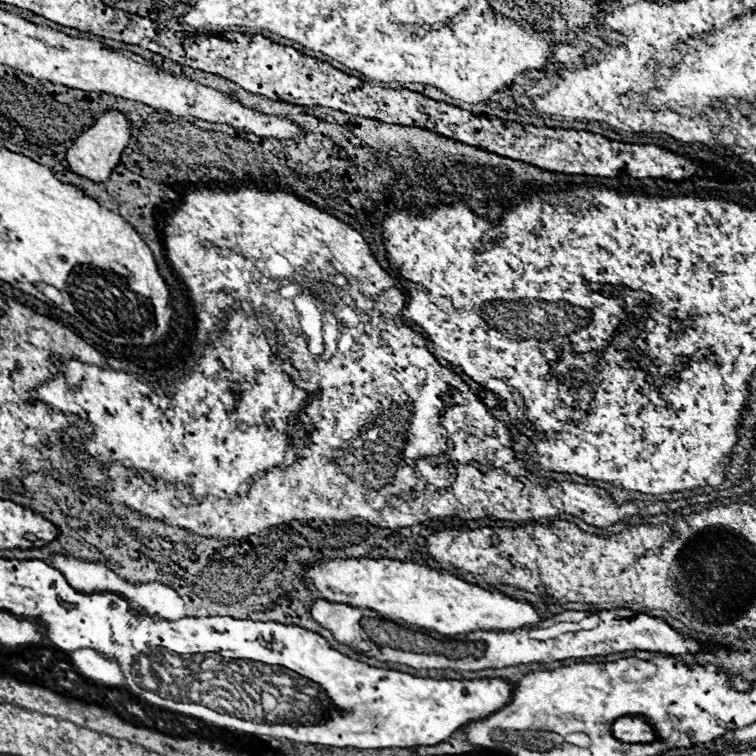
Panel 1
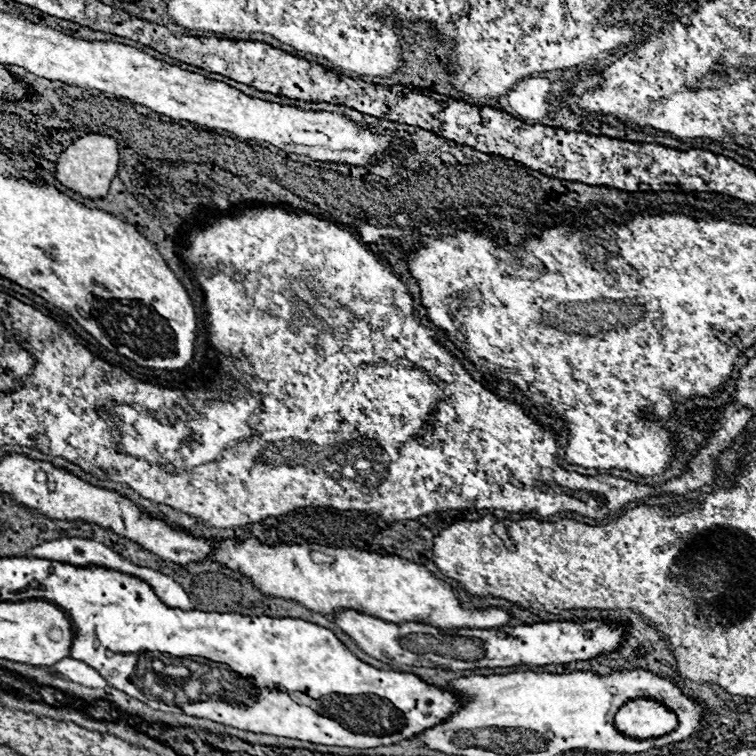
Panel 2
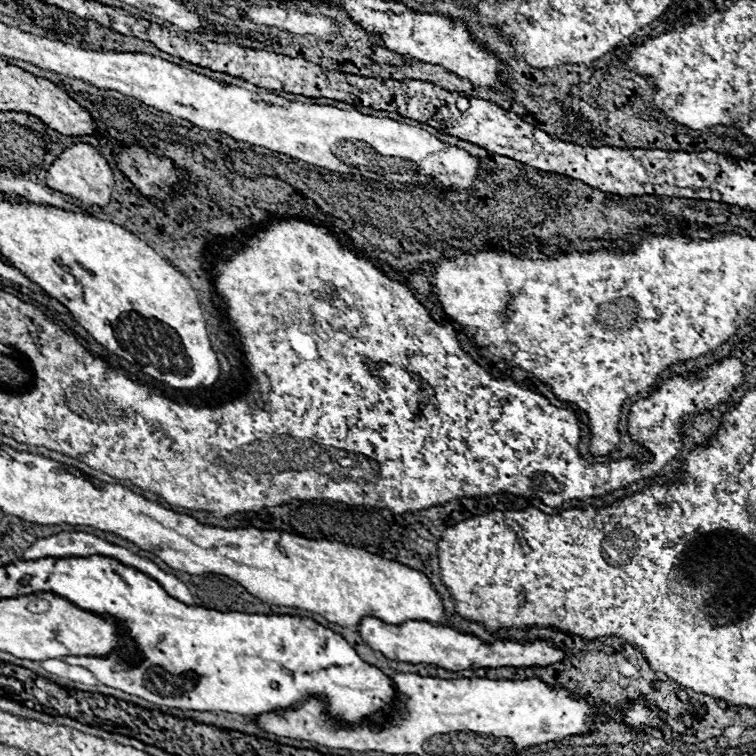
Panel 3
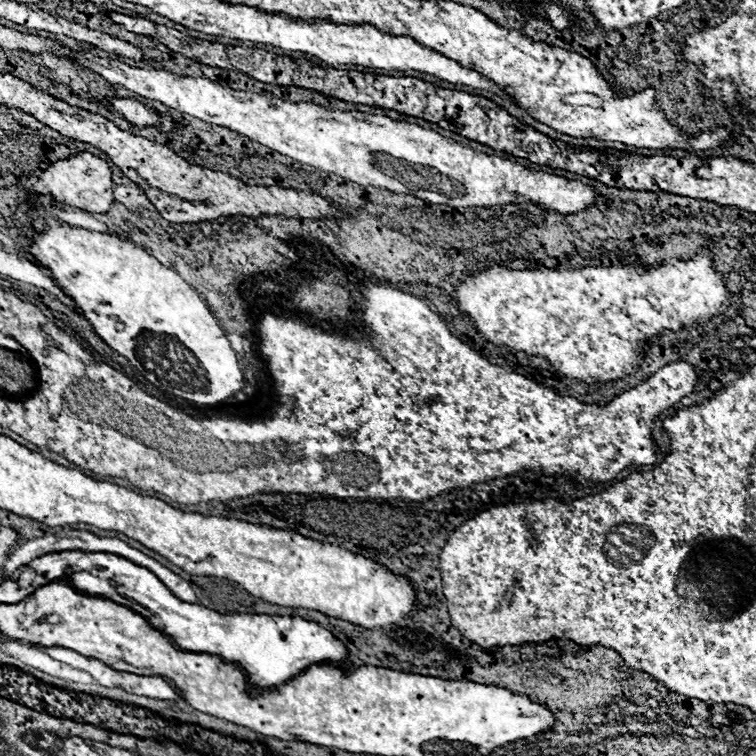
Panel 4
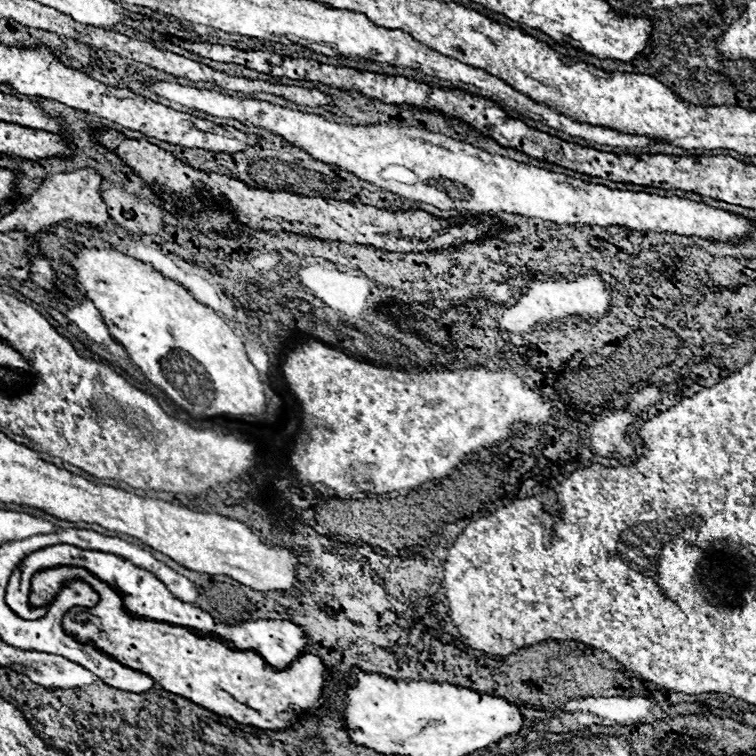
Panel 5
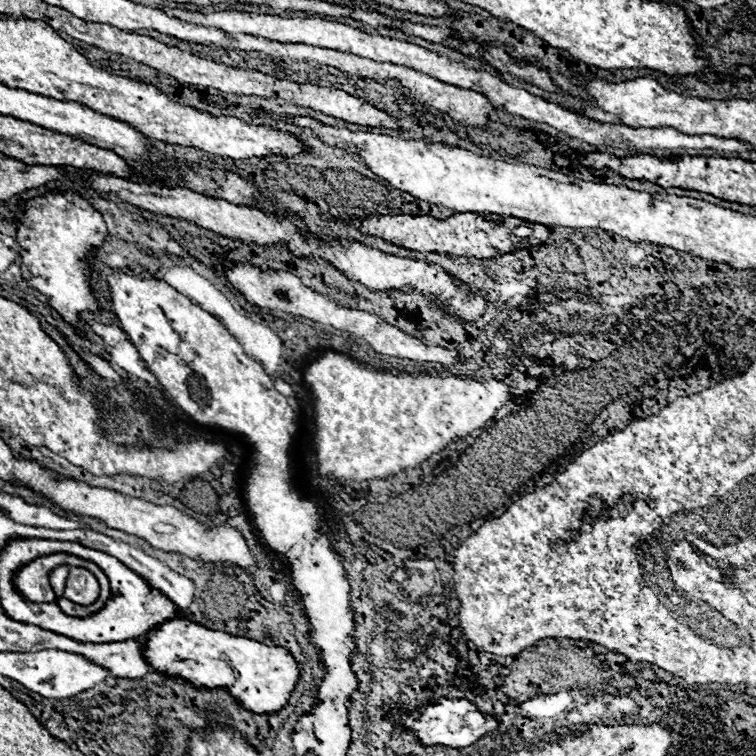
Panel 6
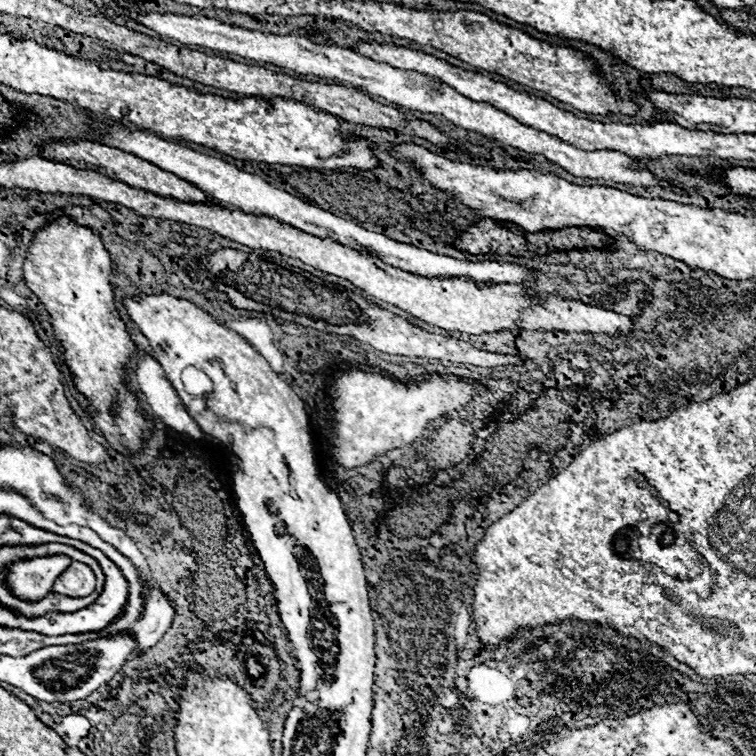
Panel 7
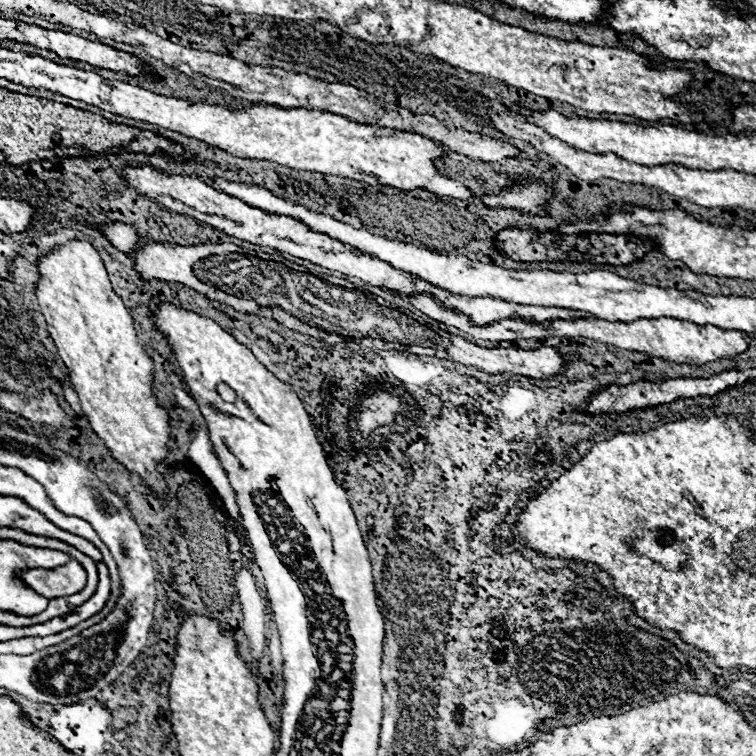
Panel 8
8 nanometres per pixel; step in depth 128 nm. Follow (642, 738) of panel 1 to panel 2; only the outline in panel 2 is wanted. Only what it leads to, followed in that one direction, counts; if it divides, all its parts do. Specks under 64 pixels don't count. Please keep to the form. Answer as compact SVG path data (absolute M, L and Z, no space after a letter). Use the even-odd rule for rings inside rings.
M642 700L628 702L624 708L620 708L614 724L616 730L632 738L658 738L670 734L678 726L678 720L664 706Z

